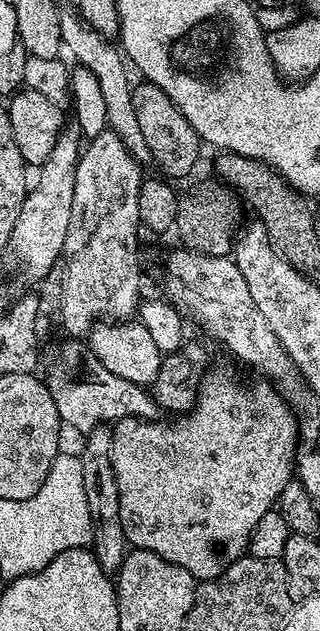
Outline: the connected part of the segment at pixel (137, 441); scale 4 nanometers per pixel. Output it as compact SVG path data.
M213 373L204 378L200 382L197 391L197 402L194 403L192 409L188 410L184 415L174 416L172 419L165 419L169 421L161 421L162 419L146 419L144 417L124 417L122 421L116 422L112 426L113 430L113 470L115 471L115 483L119 483L119 515L123 523L123 531L125 532L125 540L134 549L146 549L147 551L155 551L155 555L159 555L163 559L167 559L167 563L175 563L179 567L187 570L194 579L198 582L210 581L212 577L217 577L232 561L239 560L240 557L246 556L249 547L249 536L251 531L255 531L255 523L259 523L259 519L263 519L263 515L267 515L269 509L274 508L277 503L277 498L280 497L283 487L287 487L289 481L294 480L295 477L295 458L299 452L297 446L297 419L298 414L290 408L290 405L277 393L276 388L272 384L262 383L257 385L254 389L244 389L241 385L236 385L229 377L224 377L221 373Z

